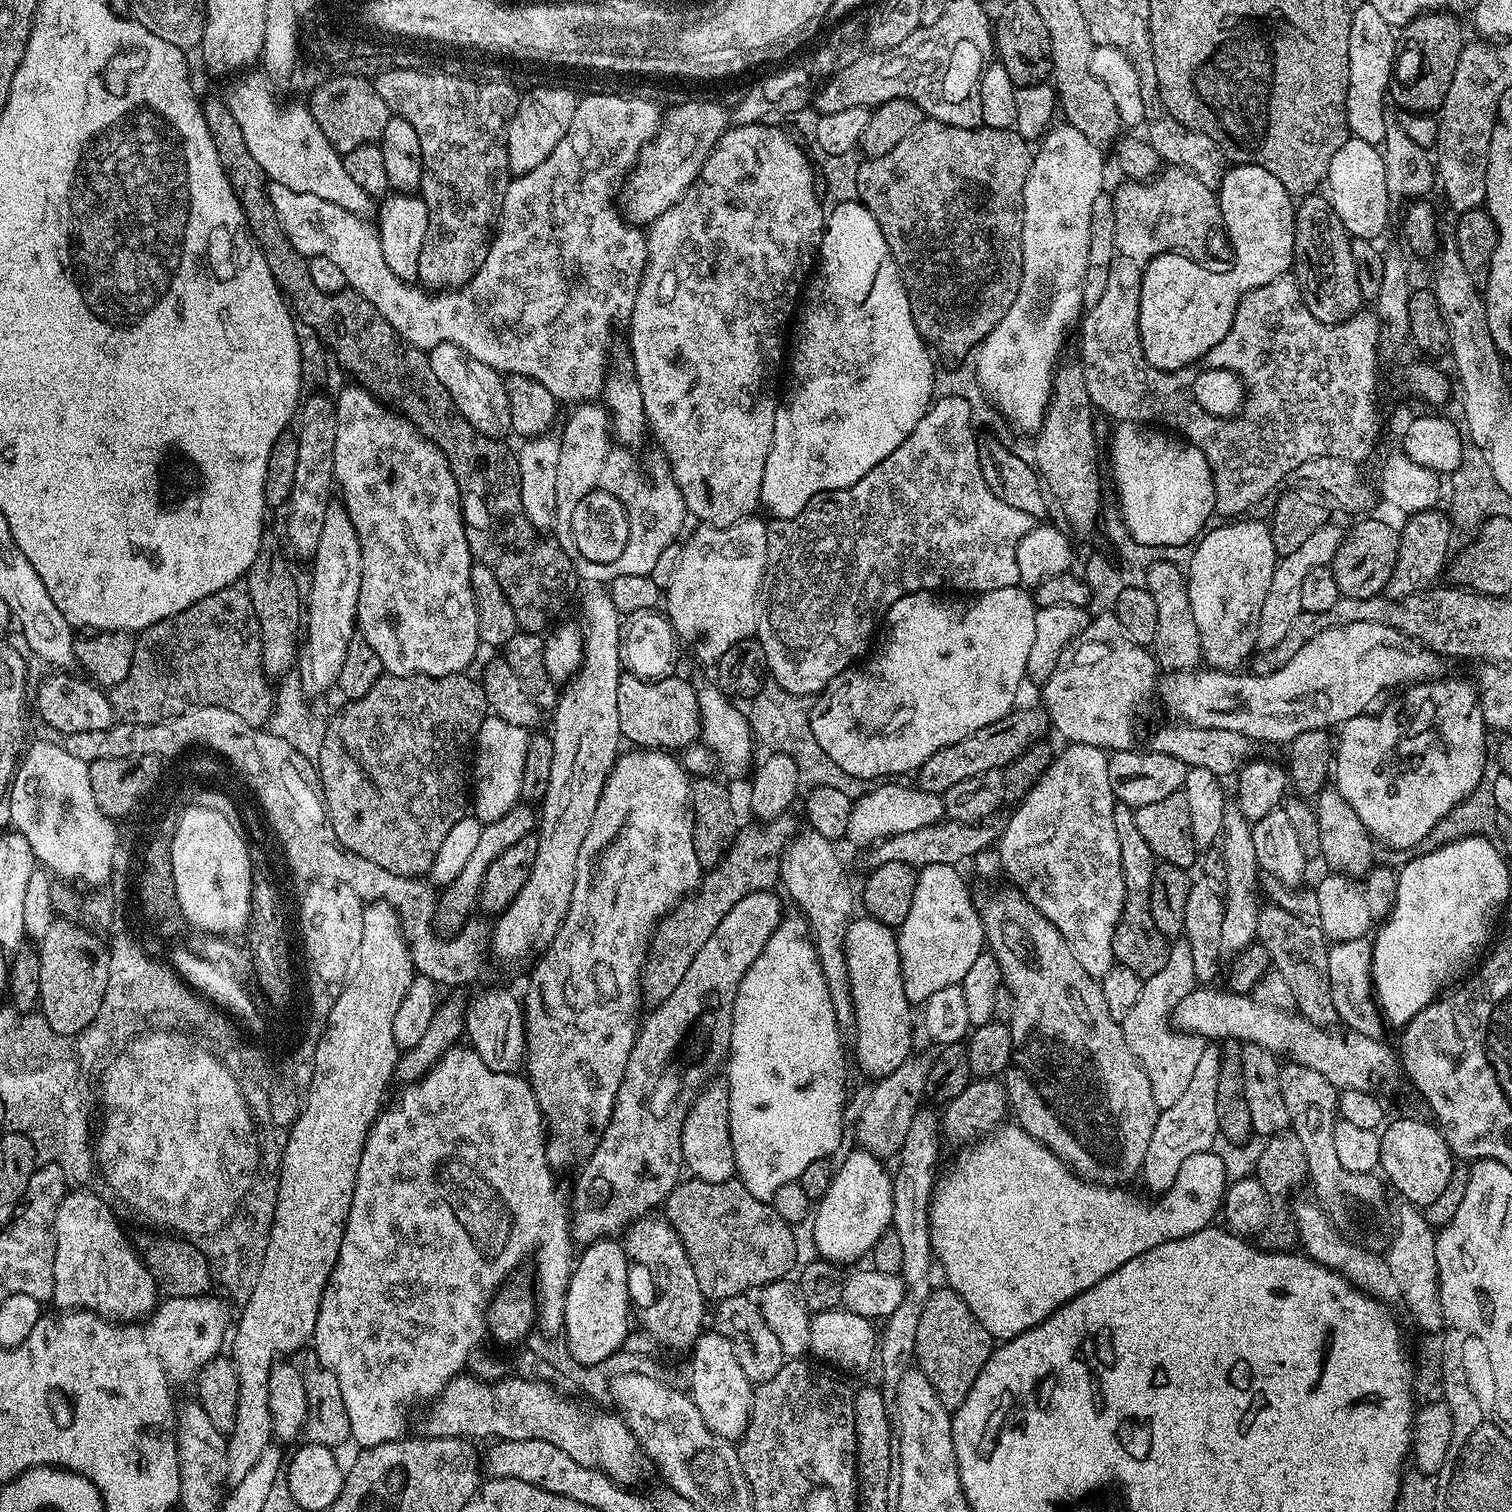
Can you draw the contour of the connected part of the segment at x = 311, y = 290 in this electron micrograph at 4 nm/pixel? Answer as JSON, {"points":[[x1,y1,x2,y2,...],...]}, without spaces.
{"points":[[223,99,203,101,204,117,206,126,210,130,210,138,214,138,214,146,218,150,218,158,222,162,224,172,228,176,230,186,238,198,238,202,244,211,244,217,248,223,248,231,251,232,255,244,262,250,266,258,266,266,270,266,270,274,274,274,274,282,280,288,280,293,295,319,301,325,304,324,313,332,311,335,329,353,336,355,336,360,353,376,355,383,373,392,374,395,391,406,400,415,406,417,420,433,442,450,442,454,448,459,450,470,460,487,460,508,464,512,464,529,466,530,466,542,470,546,470,554,473,561,486,566,498,578,498,586,502,586,502,594,510,598,510,606,514,606,514,618,517,629,526,632,543,633,553,623,552,619,563,610,572,596,572,587,578,581,578,573,572,567,572,559,563,552,555,543,547,544,539,540,538,530,526,518,526,510,522,510,522,494,520,493,520,479,518,478,518,462,513,449,500,444,499,439,484,436,454,406,446,386,438,382,434,370,430,370,430,362,425,349,406,342,396,333,394,326,374,310,366,298,357,296,351,290,326,294,314,286,310,279,308,260,286,238,282,230,282,222,274,210,274,202,270,202,268,193,269,179,264,175,262,166,258,166,246,146,246,138,242,138,242,130,234,119,234,114,228,109]]}

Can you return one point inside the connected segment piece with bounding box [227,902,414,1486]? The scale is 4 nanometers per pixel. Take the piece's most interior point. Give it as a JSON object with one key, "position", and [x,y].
{"position":[356,1059]}

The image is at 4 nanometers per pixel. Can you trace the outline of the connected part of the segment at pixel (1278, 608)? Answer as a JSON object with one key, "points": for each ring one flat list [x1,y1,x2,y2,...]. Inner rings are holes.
{"points":[[1327,522,1320,529,1311,534,1310,538,1294,554,1281,556,1276,561,1274,578,1270,578,1270,591,1266,593,1266,602,1262,606,1262,614,1258,618,1257,649,1267,650,1278,646,1282,638,1286,638,1286,630,1294,626,1294,618,1298,618,1304,611,1302,606,1302,582,1306,574,1313,568,1326,568,1331,565,1338,546,1344,540,1345,529,1339,528,1334,522]]}

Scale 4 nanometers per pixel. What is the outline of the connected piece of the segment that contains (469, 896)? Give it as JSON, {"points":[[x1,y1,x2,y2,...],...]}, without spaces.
{"points":[[519,804,510,809,502,818,495,819,494,822,485,824,480,829,477,845,474,846,473,853,470,854,469,860,465,867,454,882,445,885,441,891,436,905,436,922,435,925,443,933,459,931,465,922,471,917,470,913,479,903,480,888,486,870,490,868,495,858,505,850,510,850,519,839,531,835,538,824,538,816,535,809,528,804]]}

